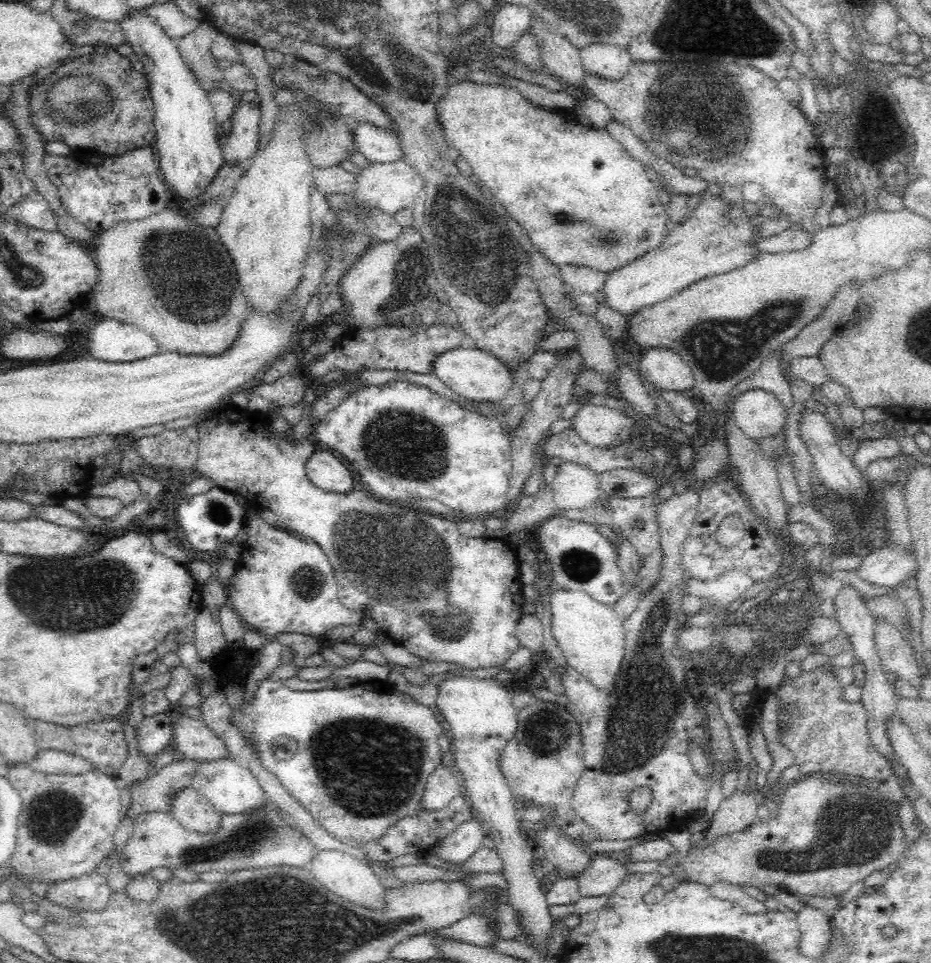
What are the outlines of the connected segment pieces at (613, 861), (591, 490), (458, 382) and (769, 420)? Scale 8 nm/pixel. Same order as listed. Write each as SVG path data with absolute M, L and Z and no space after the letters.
M614 854L593 855L588 868L576 879L582 897L608 896L627 875L626 860Z
M566 461L560 464L550 484L556 511L559 513L592 505L600 495L596 478L597 473L582 465Z
M459 347L442 352L431 366L430 373L435 374L452 392L467 400L499 402L512 388L512 383L518 380L518 375L512 373L492 354L474 348Z
M750 389L735 398L731 417L731 423L738 425L744 435L758 440L776 434L780 426L784 425L786 412L784 405L773 392L766 389Z

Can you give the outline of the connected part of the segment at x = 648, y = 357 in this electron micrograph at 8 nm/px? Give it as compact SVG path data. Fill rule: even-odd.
M659 347L642 349L638 372L656 389L682 391L692 388L694 375L687 363L672 350Z

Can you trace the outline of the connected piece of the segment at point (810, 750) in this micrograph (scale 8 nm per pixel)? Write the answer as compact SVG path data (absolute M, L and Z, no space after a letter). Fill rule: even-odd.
M824 665L803 673L792 681L782 681L777 687L780 705L788 707L788 730L780 739L787 750L792 752L795 764L800 767L801 776L824 774L824 776L845 780L845 782L869 782L878 785L892 776L887 759L872 745L867 732L867 713L860 702L846 702L842 696L843 685L827 672Z

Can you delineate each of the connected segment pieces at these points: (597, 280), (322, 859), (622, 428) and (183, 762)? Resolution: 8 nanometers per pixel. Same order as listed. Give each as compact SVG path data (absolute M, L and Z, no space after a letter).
M575 265L558 266L558 274L566 287L576 294L595 294L604 289L607 272Z
M318 850L307 866L314 879L322 882L330 892L341 896L354 904L370 910L386 908L384 900L385 888L376 877L374 869L362 863L352 855L352 851L340 852L339 850Z
M585 402L578 406L571 428L592 446L612 447L630 441L635 420L632 413L620 413L606 404L596 406Z
M182 758L174 759L171 764L158 769L150 779L131 789L130 813L137 816L158 810L169 812L172 796L193 784L194 775L200 766L200 761Z

